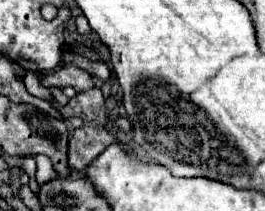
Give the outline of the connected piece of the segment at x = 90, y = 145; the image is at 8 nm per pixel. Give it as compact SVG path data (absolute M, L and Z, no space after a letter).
M84 124L74 130L68 144L68 162L76 170L86 170L92 160L96 160L112 142L118 142L112 134L108 134L102 126Z

